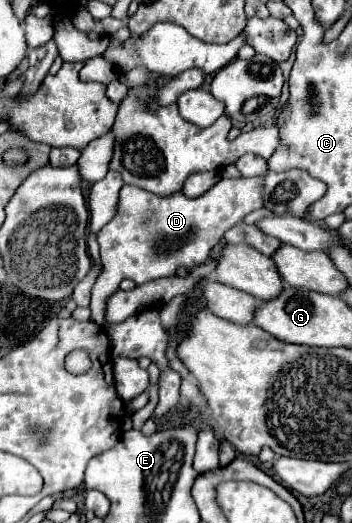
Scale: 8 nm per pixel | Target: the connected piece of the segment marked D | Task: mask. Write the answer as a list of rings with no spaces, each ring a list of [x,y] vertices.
[[[263,177],[221,179],[205,195],[201,195],[197,199],[189,199],[183,193],[175,193],[167,199],[161,199],[157,195],[151,195],[145,189],[139,189],[133,185],[123,185],[121,195],[119,195],[117,215],[97,233],[99,247],[101,247],[103,273],[99,275],[99,279],[93,287],[93,297],[91,297],[91,307],[89,307],[91,309],[91,321],[99,321],[99,305],[103,305],[113,291],[117,291],[117,287],[123,279],[133,279],[137,285],[143,285],[147,281],[175,275],[177,267],[181,267],[181,265],[191,271],[193,267],[205,263],[209,257],[209,251],[221,241],[223,233],[229,227],[239,223],[247,213],[263,207],[261,187],[263,187]]]

